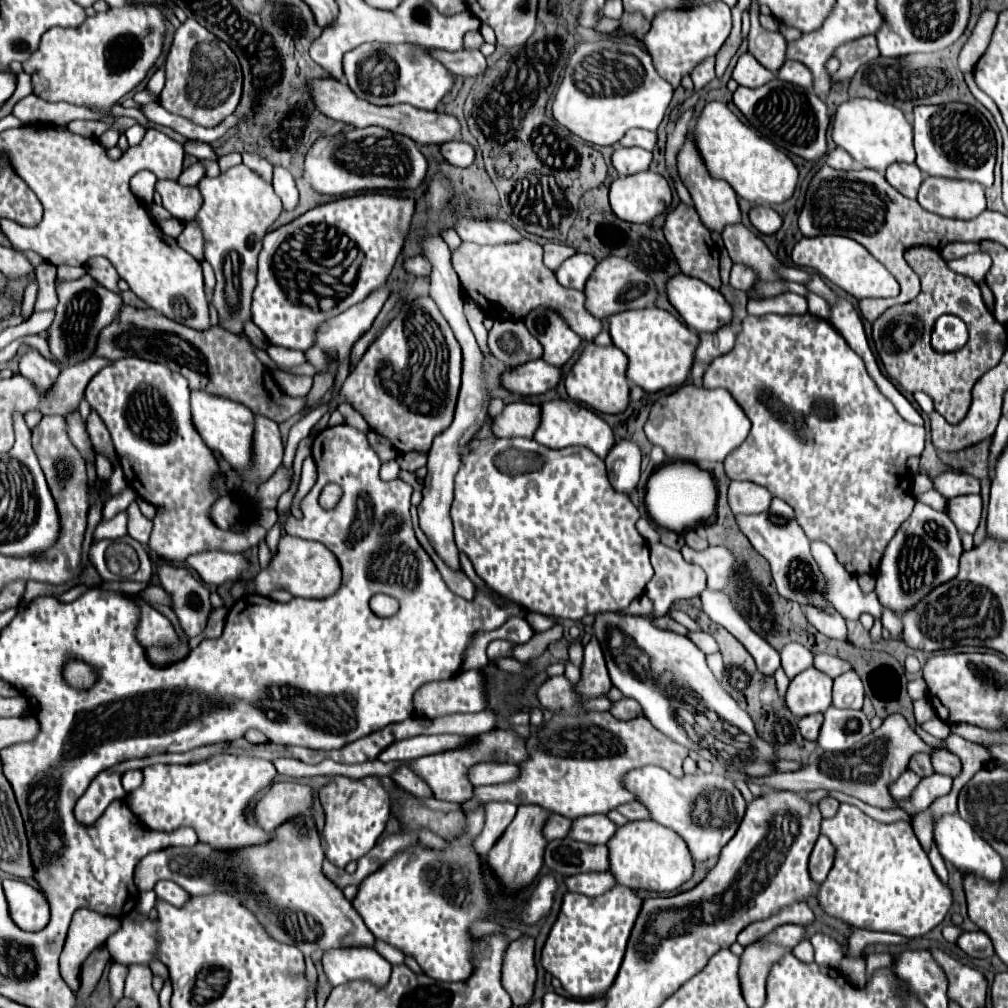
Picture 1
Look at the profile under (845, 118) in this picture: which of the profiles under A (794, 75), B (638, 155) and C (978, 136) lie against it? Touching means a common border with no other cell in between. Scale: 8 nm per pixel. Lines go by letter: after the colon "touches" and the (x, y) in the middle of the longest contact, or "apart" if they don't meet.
A: apart
B: apart
C: touches (912, 143)

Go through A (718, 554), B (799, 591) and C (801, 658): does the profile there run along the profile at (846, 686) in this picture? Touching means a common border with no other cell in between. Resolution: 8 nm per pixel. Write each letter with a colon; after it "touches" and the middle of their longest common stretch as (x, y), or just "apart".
A: apart
B: apart
C: apart

